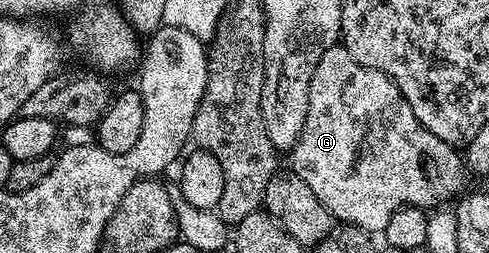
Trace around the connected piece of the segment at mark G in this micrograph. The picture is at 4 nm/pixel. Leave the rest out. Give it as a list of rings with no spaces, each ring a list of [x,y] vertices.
[[[336,46],[328,52],[323,52],[313,70],[313,78],[309,82],[309,110],[305,114],[305,122],[297,142],[289,149],[289,156],[291,156],[290,171],[299,176],[301,182],[305,182],[305,186],[309,186],[309,190],[313,190],[313,194],[317,194],[319,201],[331,211],[336,221],[368,234],[382,233],[390,219],[405,208],[435,210],[446,205],[446,200],[452,199],[451,201],[454,201],[464,191],[463,183],[466,182],[468,176],[465,171],[464,157],[451,145],[441,142],[441,138],[437,138],[437,134],[425,130],[425,126],[421,126],[421,122],[417,122],[417,114],[413,114],[409,102],[405,102],[405,98],[397,90],[395,83],[382,70],[373,70],[369,66],[361,66],[342,46]]]

